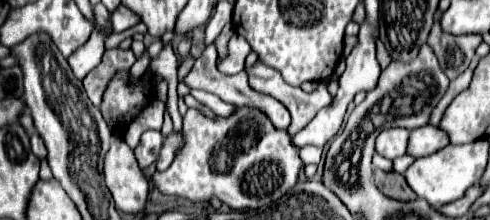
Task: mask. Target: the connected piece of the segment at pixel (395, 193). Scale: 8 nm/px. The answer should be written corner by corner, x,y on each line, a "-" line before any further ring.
374,170
374,184
376,188
394,200
402,200
402,202
410,202
416,200
418,196
414,194
414,190
410,190
410,186
406,184
404,176
398,172
382,172
382,170

